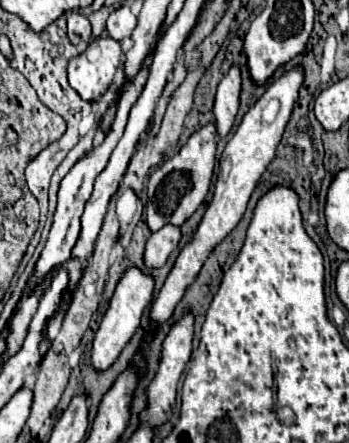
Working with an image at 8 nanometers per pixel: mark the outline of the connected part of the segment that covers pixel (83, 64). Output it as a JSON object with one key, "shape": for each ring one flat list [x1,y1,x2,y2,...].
{"shape":[[100,35,90,41,88,49,68,61,68,81,72,89,86,101,94,101,102,89,114,81,114,73,120,65,120,43,108,35]]}

